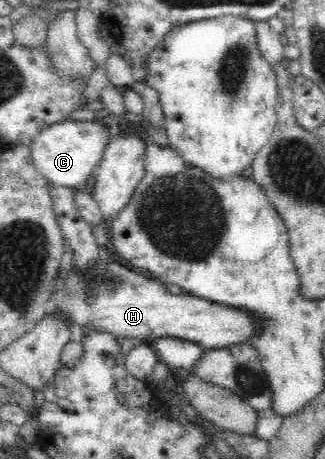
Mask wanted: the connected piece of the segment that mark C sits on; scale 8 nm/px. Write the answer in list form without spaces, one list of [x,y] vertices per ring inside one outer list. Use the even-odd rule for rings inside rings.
[[[64,119],[45,126],[30,140],[31,156],[38,173],[49,184],[70,188],[73,191],[84,188],[98,164],[102,161],[104,150],[110,142],[109,126],[97,120],[79,121]]]

